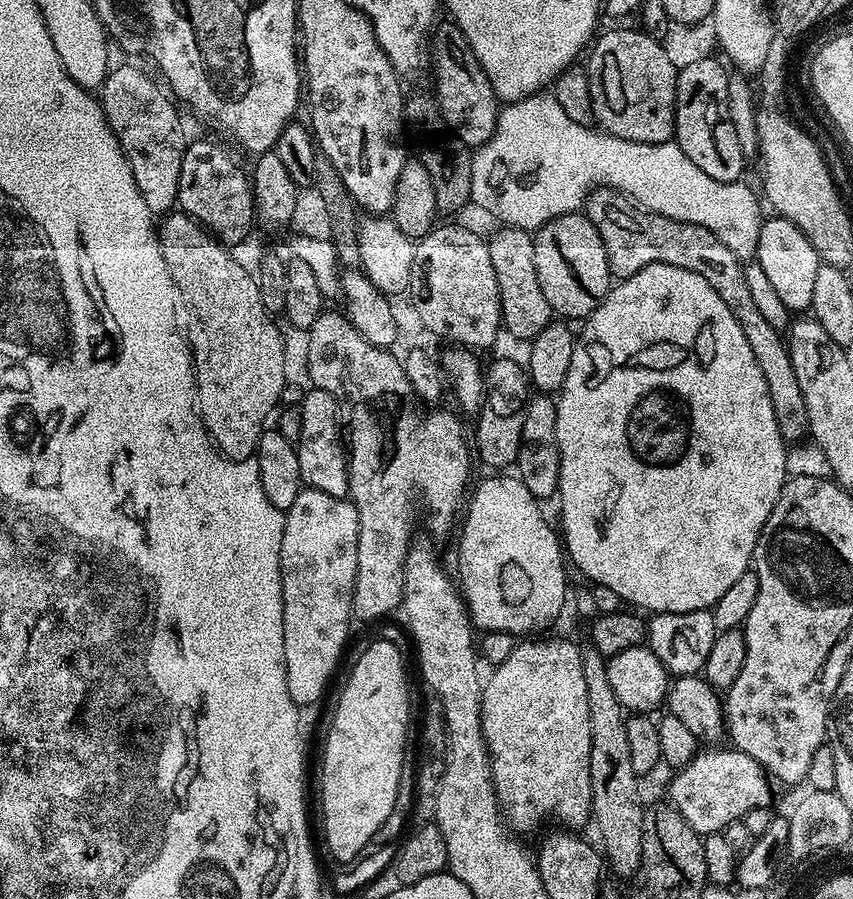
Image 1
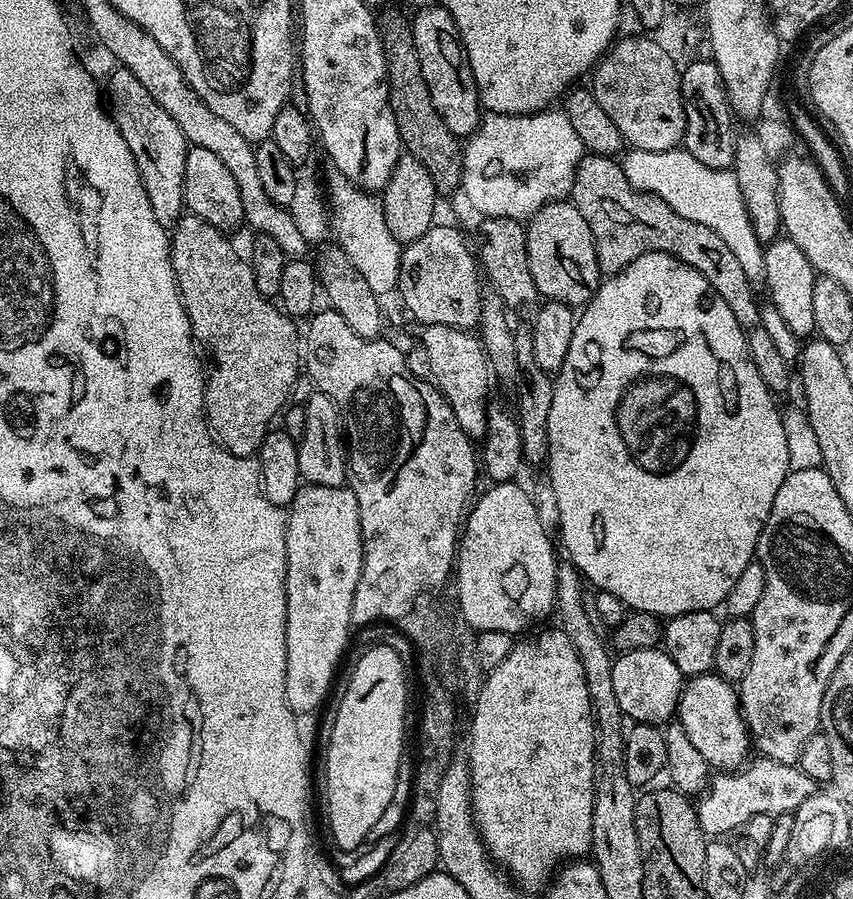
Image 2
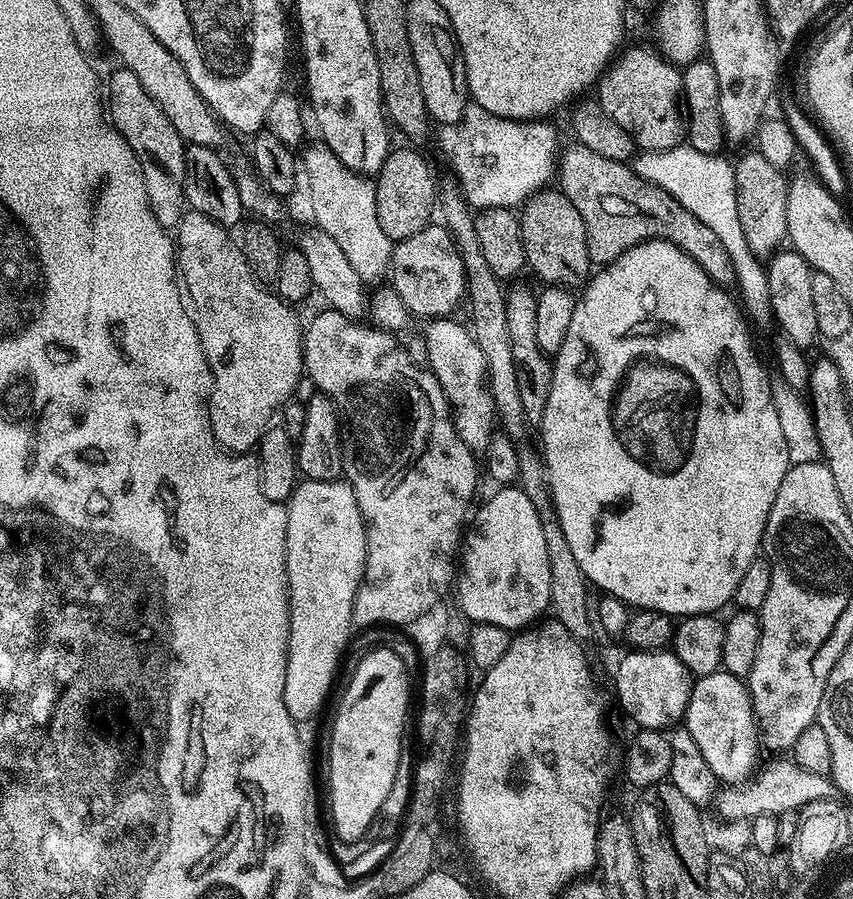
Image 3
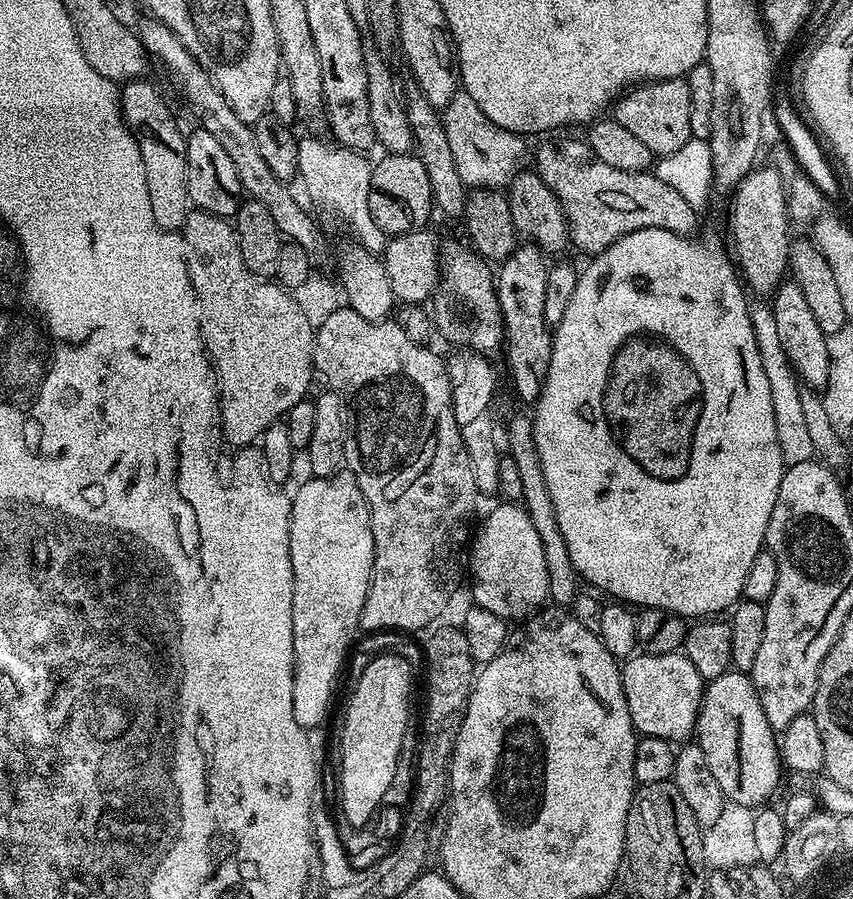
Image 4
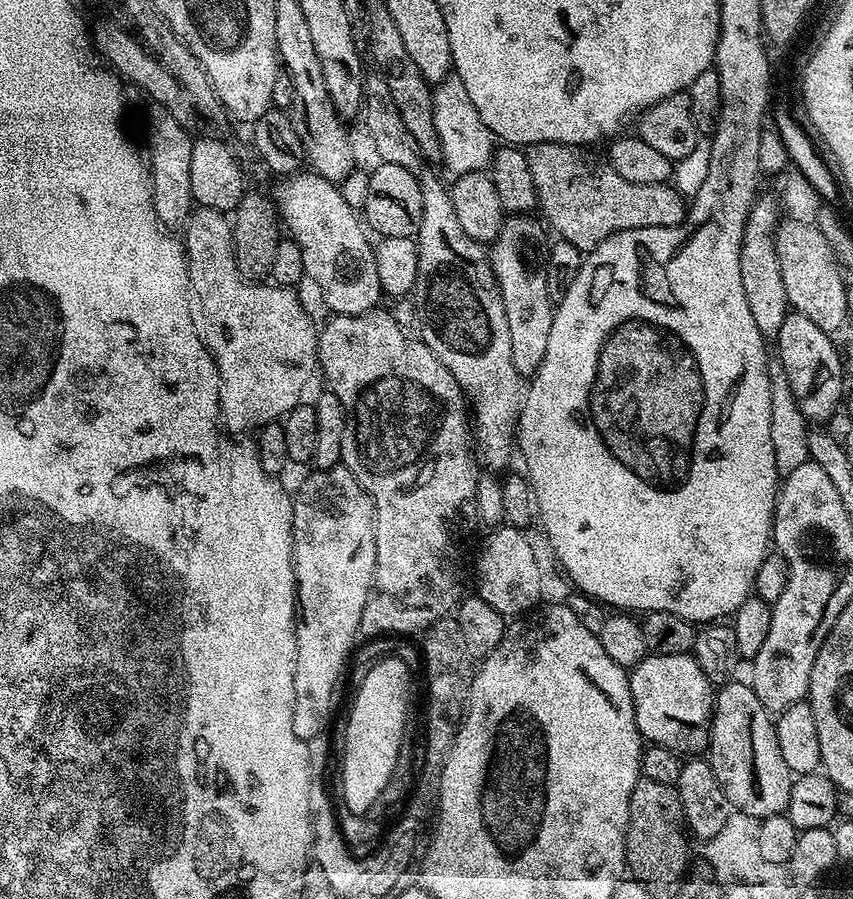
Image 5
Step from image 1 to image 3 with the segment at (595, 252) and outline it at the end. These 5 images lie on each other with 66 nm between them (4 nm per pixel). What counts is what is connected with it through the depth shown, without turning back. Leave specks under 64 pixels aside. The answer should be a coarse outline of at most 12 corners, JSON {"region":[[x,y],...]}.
{"region":[[545,186],[518,215],[527,267],[545,285],[589,279],[586,226]]}

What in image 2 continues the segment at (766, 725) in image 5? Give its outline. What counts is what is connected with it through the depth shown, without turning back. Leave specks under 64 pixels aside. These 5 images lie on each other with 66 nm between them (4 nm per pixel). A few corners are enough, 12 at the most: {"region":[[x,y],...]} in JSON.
{"region":[[693,676],[678,722],[712,770],[749,759],[733,681]]}

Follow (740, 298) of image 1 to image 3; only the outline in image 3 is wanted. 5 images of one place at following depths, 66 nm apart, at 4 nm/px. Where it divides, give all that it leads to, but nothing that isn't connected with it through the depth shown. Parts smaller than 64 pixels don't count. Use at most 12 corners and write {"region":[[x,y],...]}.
{"region":[[572,142],[559,191],[588,259],[644,240],[678,246],[721,286],[736,271],[718,234],[622,160]]}

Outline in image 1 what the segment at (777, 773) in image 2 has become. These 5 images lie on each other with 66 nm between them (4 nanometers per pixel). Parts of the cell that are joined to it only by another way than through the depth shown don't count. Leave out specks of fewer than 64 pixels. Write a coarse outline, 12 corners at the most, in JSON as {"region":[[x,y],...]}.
{"region":[[733,748],[701,749],[669,803],[701,836],[771,805],[761,765]]}

